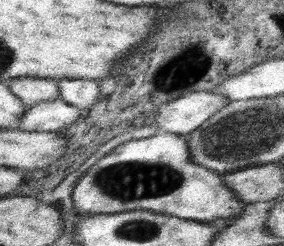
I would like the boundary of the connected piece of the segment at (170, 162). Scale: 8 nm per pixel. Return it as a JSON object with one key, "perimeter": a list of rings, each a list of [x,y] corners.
{"perimeter":[[[160,131],[157,134],[123,143],[108,154],[103,152],[97,163],[81,175],[71,191],[73,206],[79,213],[111,214],[132,210],[149,210],[192,221],[217,222],[231,220],[247,205],[223,184],[222,176],[215,170],[194,164],[190,158],[185,135]]]}

